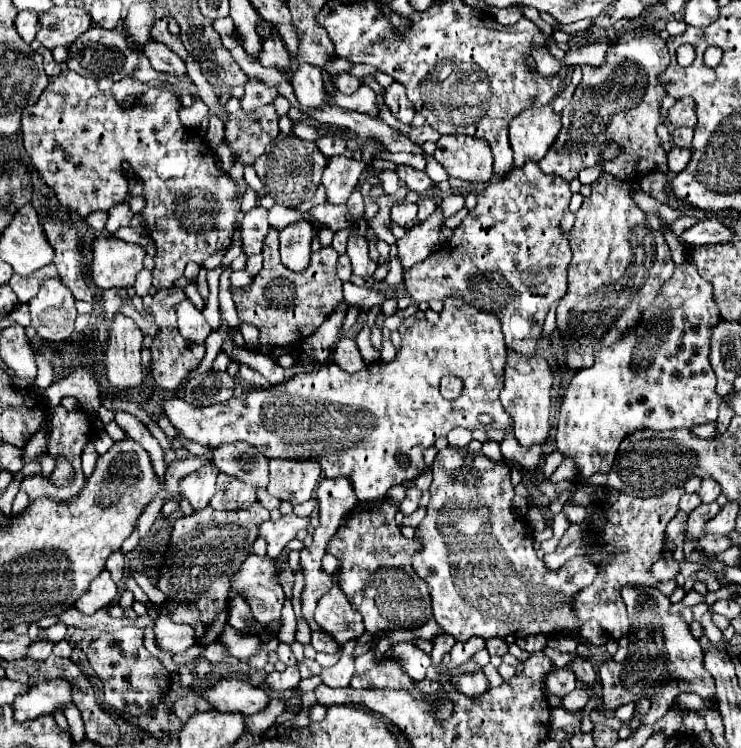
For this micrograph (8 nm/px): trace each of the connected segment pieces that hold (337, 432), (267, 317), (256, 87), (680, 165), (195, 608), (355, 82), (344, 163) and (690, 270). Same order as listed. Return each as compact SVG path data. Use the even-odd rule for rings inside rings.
M450 295L450 297L446 297L446 301L444 301L444 309L440 311L438 323L430 323L430 321L426 321L426 319L418 319L412 327L406 329L406 333L402 335L402 345L400 345L400 349L396 351L396 357L394 357L390 363L382 363L382 361L380 361L380 363L376 363L376 365L364 367L362 371L358 371L358 373L354 373L354 375L350 375L350 373L342 371L340 367L336 367L334 363L330 363L330 365L322 365L320 369L310 371L310 373L306 373L306 375L294 375L294 377L290 377L290 379L284 381L284 383L272 385L270 389L250 389L250 391L244 391L240 397L234 397L234 399L230 399L230 401L226 401L226 403L210 405L210 407L196 407L196 405L190 405L190 403L182 401L182 399L170 399L170 401L166 401L166 405L164 405L164 413L166 413L166 417L170 419L170 423L178 429L178 433L180 433L182 437L192 439L192 441L198 441L198 443L202 443L204 447L216 449L218 445L224 445L224 443L246 443L246 445L258 449L258 451L260 451L262 455L266 455L268 459L294 459L294 461L310 461L310 459L314 459L314 461L320 463L320 467L322 467L322 471L324 471L324 477L330 477L330 479L334 479L334 477L338 477L338 475L348 477L348 479L352 481L356 499L358 499L360 503L366 503L366 501L384 499L384 497L386 497L386 491L388 491L392 485L404 485L404 483L408 483L408 481L414 481L414 479L424 471L424 449L432 447L438 437L446 437L450 429L454 429L454 427L464 427L464 429L470 429L470 431L474 431L474 429L486 429L486 427L478 421L478 417L484 415L484 413L494 419L494 423L490 423L488 427L492 427L492 429L508 429L508 427L512 427L512 417L504 411L504 407L502 407L502 403L500 403L500 399L498 399L498 395L500 395L500 383L502 383L502 325L500 325L500 321L498 321L498 317L496 317L496 315L490 315L490 311L484 311L484 309L480 309L478 305L466 303L466 301L462 301L462 299ZM444 375L456 375L456 377L460 377L462 383L464 383L464 389L462 389L460 397L454 399L454 401L448 401L448 399L444 399L444 397L440 395L440 389L438 389L438 387L440 387L440 379L442 379ZM398 455L406 455L406 457L410 459L410 463L400 465L400 463L398 463Z
M266 235L262 255L264 267L254 281L244 289L230 289L230 293L240 319L258 329L261 345L292 345L294 341L302 341L306 335L312 335L326 321L330 311L334 311L334 307L344 299L342 281L336 275L338 253L332 247L324 247L320 253L314 253L310 271L304 271L302 275L282 265L278 255L278 235Z
M248 79L246 83L246 93L242 97L242 109L244 111L252 111L256 107L262 105L270 105L276 97L276 87L266 87L262 81L258 79Z
M672 147L672 151L668 153L668 169L670 173L680 173L690 161L690 149L680 149L680 147Z
M256 501L254 505L236 511L216 511L206 507L190 517L180 517L174 523L170 549L164 555L158 577L158 589L170 599L168 607L172 611L172 619L194 627L198 645L206 647L222 633L228 619L230 575L234 575L234 571L242 565L242 559L250 555L258 529L268 519L270 513Z
M350 73L348 75L338 75L338 79L334 79L334 85L338 91L346 93L346 95L352 95L358 91L358 87L362 85L362 79L358 77L352 77Z
M336 155L334 159L328 159L322 185L328 191L328 203L332 205L344 205L354 191L360 173L364 171L364 163L352 163L344 155Z
M684 261L674 269L670 281L662 285L662 293L646 311L636 329L624 333L612 347L602 347L596 353L594 365L580 369L568 385L556 425L556 447L564 457L578 463L576 477L592 477L594 473L608 473L622 439L640 429L652 427L654 431L694 427L716 421L720 395L716 393L716 375L710 365L710 337L712 329L720 323L720 311L712 299L712 285L700 277L694 263Z

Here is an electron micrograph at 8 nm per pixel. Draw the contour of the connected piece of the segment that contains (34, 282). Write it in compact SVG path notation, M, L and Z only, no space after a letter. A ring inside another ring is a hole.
M46 265L42 267L42 271L36 271L34 275L26 275L26 277L20 277L20 275L12 275L10 279L10 287L12 291L16 293L18 301L20 303L28 303L40 289L40 285L46 281L46 279L52 279L56 275L54 271L54 265Z

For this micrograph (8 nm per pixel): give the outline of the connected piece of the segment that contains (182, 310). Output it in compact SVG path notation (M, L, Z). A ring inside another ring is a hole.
M182 301L176 305L176 315L178 315L178 329L180 335L196 341L196 343L204 343L206 337L210 335L210 327L204 319L204 315L194 307L192 301Z

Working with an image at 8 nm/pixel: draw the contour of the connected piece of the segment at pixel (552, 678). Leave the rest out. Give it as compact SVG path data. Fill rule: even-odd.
M554 669L546 681L544 681L544 687L550 691L550 693L556 693L556 695L566 695L570 691L574 691L576 687L576 677L570 669Z

